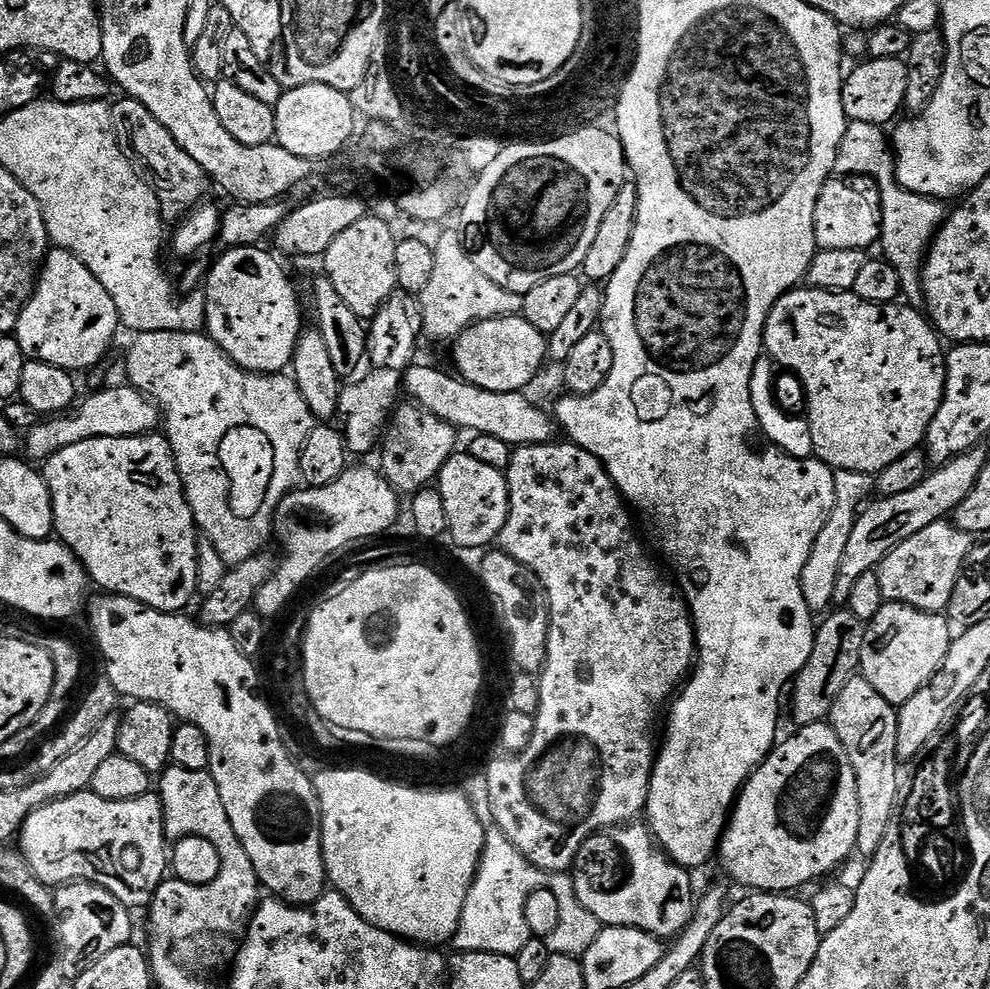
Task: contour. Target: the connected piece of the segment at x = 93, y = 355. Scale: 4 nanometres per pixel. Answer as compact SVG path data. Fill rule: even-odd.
M53 247L44 258L44 267L40 270L40 278L32 297L26 302L22 314L18 318L18 326L14 333L18 346L22 346L25 357L29 360L41 360L50 366L64 368L67 372L80 374L83 368L92 368L108 352L116 331L122 325L118 318L118 306L114 306L114 298L106 294L106 286L86 270L86 266L70 250Z

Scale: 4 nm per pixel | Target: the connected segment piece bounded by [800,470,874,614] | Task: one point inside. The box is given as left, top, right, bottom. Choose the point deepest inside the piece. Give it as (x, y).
(820, 575)

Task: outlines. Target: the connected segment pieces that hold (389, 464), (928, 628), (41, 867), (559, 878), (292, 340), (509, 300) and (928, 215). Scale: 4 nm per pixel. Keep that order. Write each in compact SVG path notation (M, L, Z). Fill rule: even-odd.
M411 402L401 403L392 413L382 436L379 471L397 493L415 494L439 477L442 466L457 451L456 436L457 429L430 414L430 410Z
M885 602L864 629L859 675L864 676L886 702L897 706L905 704L940 671L953 639L954 628L947 615Z
M90 790L55 800L26 818L19 840L19 851L42 883L97 884L102 890L110 890L129 910L147 909L170 872L164 803L155 791L126 802L110 802Z
M489 827L485 831L484 849L480 855L480 865L470 894L466 894L466 906L462 906L462 918L458 922L456 935L451 947L461 952L489 952L499 956L519 957L528 941L533 939L530 926L526 926L526 898L534 890L547 888L564 902L576 899L574 882L568 872L543 872L525 858L502 834L500 828Z
M263 247L255 248L230 248L223 254L224 257L217 262L216 265L211 265L210 271L206 276L206 289L208 288L208 328L206 327L207 335L212 337L213 342L217 344L228 355L233 362L240 368L245 368L248 372L263 372L265 374L280 374L291 365L292 355L296 349L296 343L300 337L300 333L305 331L304 312L300 309L300 296L296 293L296 288L292 285L290 277L284 273L284 268L275 260L277 257L271 251L263 252Z
M452 230L452 232L442 233L437 240L434 240L434 247L436 249L434 274L430 274L430 283L426 286L426 290L422 290L418 294L421 326L425 337L452 342L457 336L461 336L471 324L499 316L515 316L523 313L524 297L514 294L510 290L502 290L502 286L498 286L498 282L490 282L490 278L486 278L486 274L482 274L482 270L478 270L478 266L474 266L474 262L470 262L470 254L464 248L464 238L459 231Z
M870 122L849 123L846 134L842 134L842 146L838 146L838 158L836 159L836 172L844 178L856 178L852 176L869 176L876 183L875 195L878 197L878 207L880 210L880 238L878 248L881 248L883 259L898 270L898 282L903 299L911 307L920 310L925 307L924 287L920 281L920 274L924 266L924 258L928 254L936 229L944 223L946 219L946 208L943 203L937 202L927 196L919 196L913 192L908 192L896 180L896 164L894 152L890 147L889 137L884 136L885 129L878 124Z

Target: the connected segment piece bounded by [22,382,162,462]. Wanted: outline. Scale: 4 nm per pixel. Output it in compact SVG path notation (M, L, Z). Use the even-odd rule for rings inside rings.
M121 382L117 388L104 388L93 396L79 401L71 410L51 418L41 419L39 424L26 432L22 440L23 451L28 451L27 459L32 462L49 460L58 450L86 442L90 438L126 438L146 436L157 431L162 420L158 405L137 388Z

